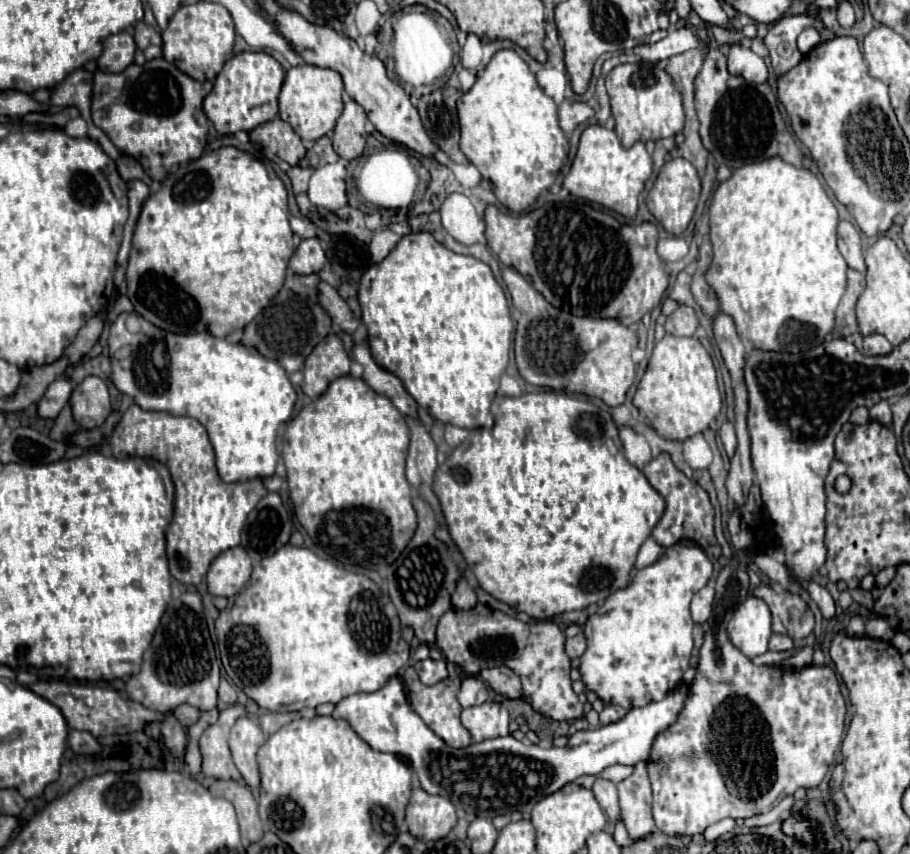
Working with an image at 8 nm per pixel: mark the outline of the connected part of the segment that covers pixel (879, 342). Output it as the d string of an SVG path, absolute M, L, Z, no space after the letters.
M873 333L873 335L867 335L863 337L863 353L865 355L885 355L885 353L891 353L893 345L879 333Z

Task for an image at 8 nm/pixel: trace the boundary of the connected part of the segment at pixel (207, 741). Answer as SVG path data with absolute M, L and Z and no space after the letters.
M237 703L229 705L219 713L219 721L203 731L199 739L199 749L203 755L203 767L201 767L203 775L215 777L215 779L241 781L241 775L231 761L231 753L227 745L229 731L241 715L245 715L243 705L237 705Z

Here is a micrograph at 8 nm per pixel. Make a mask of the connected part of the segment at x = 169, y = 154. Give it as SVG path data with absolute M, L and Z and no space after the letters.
M163 57L145 65L131 65L123 73L95 73L93 123L107 133L115 147L135 157L153 181L163 181L173 165L201 157L209 119L203 113L203 99L211 81L195 81Z

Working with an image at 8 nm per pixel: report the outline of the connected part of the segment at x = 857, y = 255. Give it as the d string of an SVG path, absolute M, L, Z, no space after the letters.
M849 221L839 223L839 251L851 269L865 273L867 265L861 253L861 237L859 237L857 227Z

